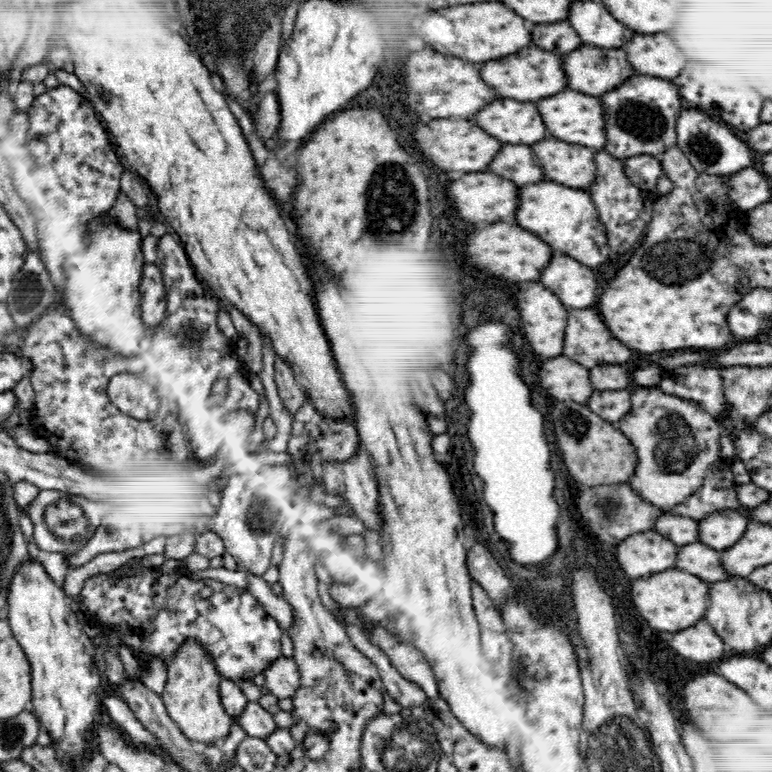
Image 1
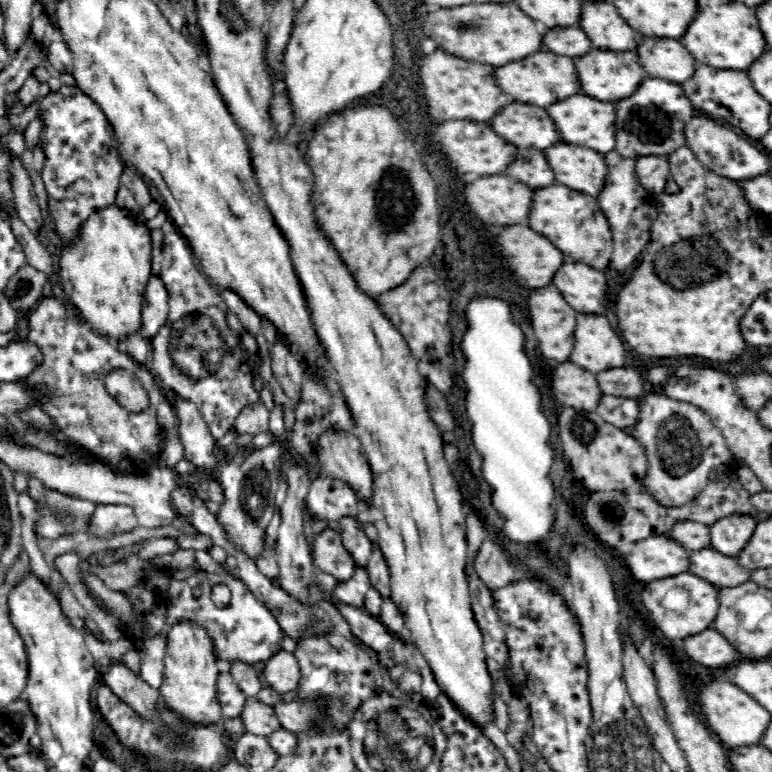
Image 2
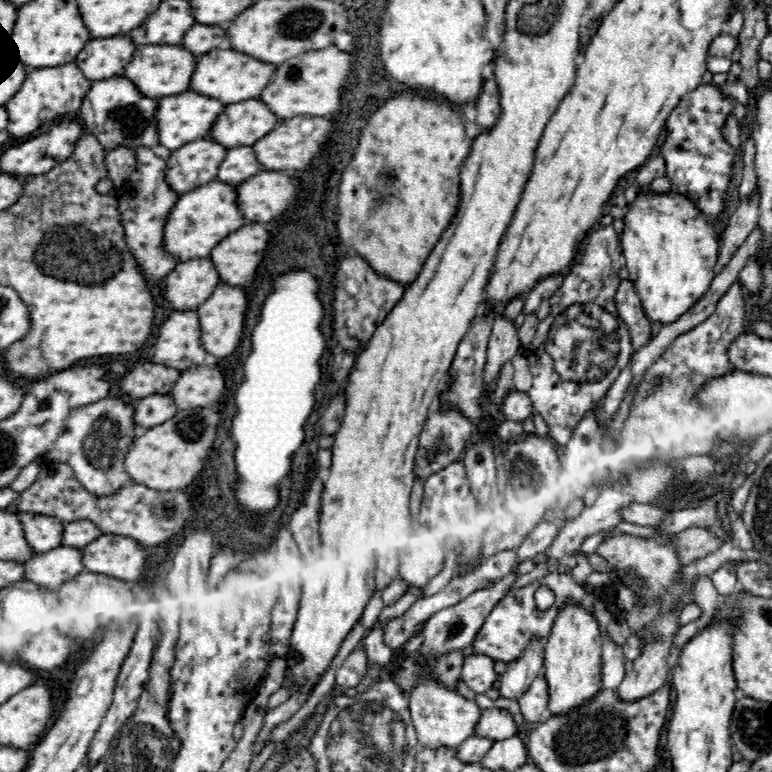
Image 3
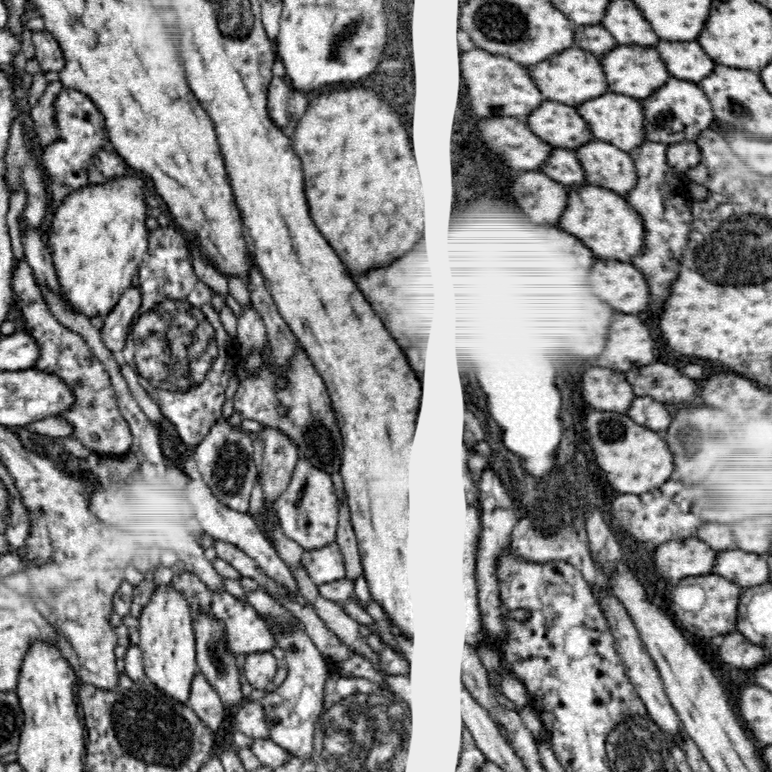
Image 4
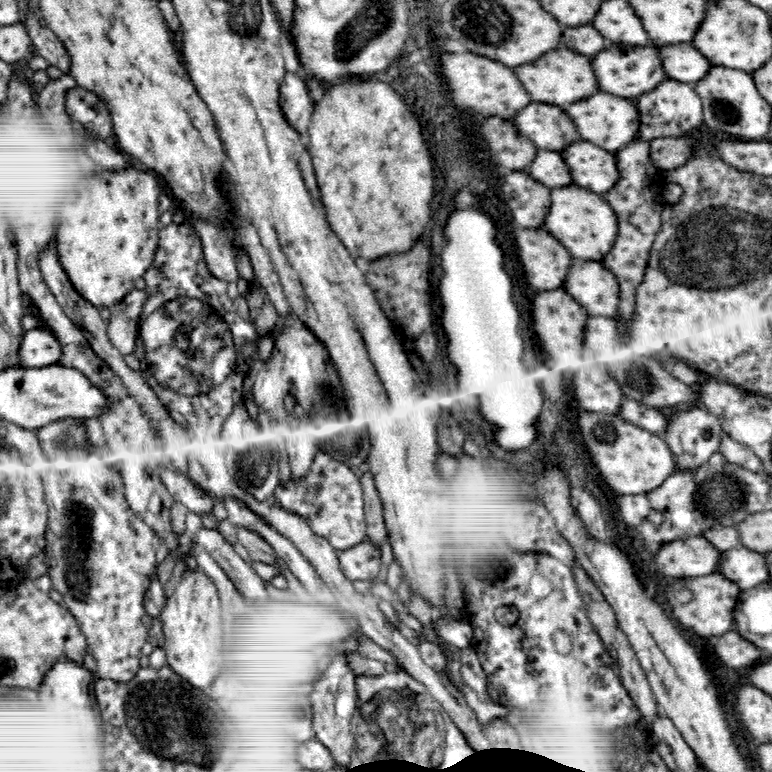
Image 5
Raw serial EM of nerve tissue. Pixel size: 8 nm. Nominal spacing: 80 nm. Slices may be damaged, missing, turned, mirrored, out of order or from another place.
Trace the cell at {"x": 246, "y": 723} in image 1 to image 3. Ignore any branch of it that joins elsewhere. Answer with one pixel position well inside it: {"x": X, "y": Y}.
{"x": 497, "y": 724}

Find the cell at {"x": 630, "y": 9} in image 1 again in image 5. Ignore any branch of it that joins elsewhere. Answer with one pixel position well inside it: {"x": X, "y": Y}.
{"x": 672, "y": 10}

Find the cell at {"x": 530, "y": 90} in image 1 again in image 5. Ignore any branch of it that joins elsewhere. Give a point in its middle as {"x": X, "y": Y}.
{"x": 559, "y": 77}

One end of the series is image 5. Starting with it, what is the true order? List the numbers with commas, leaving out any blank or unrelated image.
5, 4, 3, 2, 1

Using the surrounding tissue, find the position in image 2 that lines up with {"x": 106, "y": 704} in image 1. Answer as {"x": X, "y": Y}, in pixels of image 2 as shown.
{"x": 102, "y": 699}

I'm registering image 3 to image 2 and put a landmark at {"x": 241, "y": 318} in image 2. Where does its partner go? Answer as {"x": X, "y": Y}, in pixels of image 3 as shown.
{"x": 537, "y": 316}

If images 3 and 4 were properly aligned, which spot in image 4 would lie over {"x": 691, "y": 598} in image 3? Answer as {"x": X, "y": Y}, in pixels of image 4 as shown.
{"x": 53, "y": 596}

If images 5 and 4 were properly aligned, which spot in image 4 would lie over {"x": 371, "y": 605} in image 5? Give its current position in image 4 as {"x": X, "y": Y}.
{"x": 338, "y": 606}

